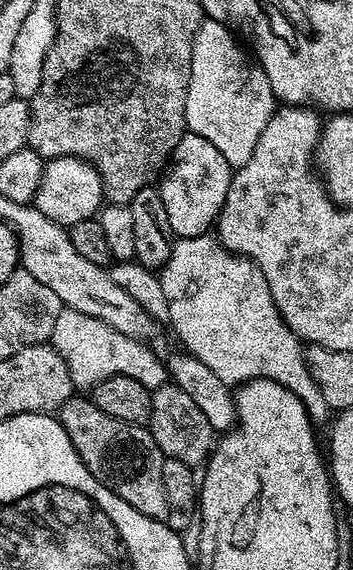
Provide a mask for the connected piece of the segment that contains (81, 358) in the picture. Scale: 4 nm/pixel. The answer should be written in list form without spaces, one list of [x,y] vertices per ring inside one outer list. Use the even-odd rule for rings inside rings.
[[[66,308],[57,316],[57,324],[53,324],[50,345],[65,360],[65,368],[69,368],[72,387],[90,388],[109,376],[133,376],[133,380],[141,380],[147,389],[154,392],[168,381],[169,375],[162,361],[155,359],[153,351],[140,339],[130,338],[117,332],[109,324],[97,320],[93,316],[85,316],[76,310]]]

